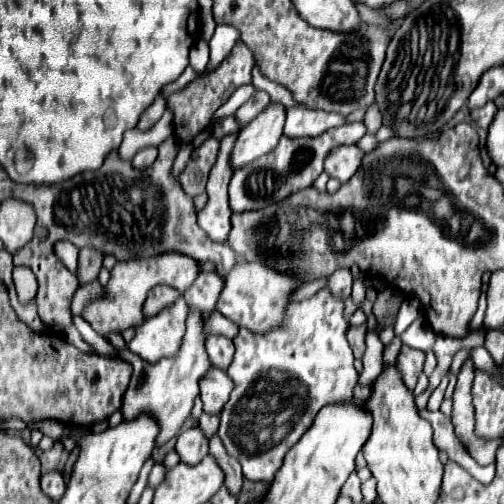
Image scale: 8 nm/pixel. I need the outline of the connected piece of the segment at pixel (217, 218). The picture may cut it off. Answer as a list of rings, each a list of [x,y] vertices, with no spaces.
[[[237,134],[227,135],[221,140],[217,162],[209,174],[207,182],[207,204],[203,210],[197,212],[197,224],[199,228],[215,242],[225,242],[227,234],[231,230],[231,208],[229,208],[228,185],[231,180],[231,150],[235,144]]]

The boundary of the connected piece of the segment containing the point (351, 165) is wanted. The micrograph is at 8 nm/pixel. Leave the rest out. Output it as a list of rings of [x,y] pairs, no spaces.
[[[337,146],[337,150],[331,150],[325,158],[325,172],[339,182],[347,182],[359,168],[363,154],[357,146]]]

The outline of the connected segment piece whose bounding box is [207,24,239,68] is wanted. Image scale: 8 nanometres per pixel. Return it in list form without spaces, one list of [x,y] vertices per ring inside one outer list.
[[[217,26],[215,28],[215,34],[213,38],[209,40],[209,48],[211,48],[211,60],[209,60],[209,66],[207,68],[215,68],[227,54],[229,50],[233,48],[233,44],[239,40],[239,34],[237,30],[233,30],[231,26]]]

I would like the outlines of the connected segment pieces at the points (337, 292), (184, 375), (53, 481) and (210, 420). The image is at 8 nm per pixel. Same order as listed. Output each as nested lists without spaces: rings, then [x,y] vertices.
[[[339,268],[337,272],[333,272],[329,278],[327,278],[327,282],[329,282],[329,290],[331,290],[331,294],[335,296],[335,298],[341,298],[341,300],[345,300],[345,298],[349,298],[351,296],[351,270],[347,270],[347,268]]]
[[[191,310],[189,312],[189,322],[187,322],[187,334],[183,338],[181,350],[175,358],[161,358],[159,362],[151,364],[145,362],[141,356],[133,354],[129,348],[121,352],[121,358],[133,364],[133,376],[127,386],[127,392],[123,396],[121,404],[121,414],[123,420],[133,420],[139,414],[149,414],[155,418],[159,424],[159,434],[155,438],[155,446],[163,446],[169,442],[173,436],[179,434],[183,422],[191,414],[193,400],[199,394],[199,378],[207,372],[209,368],[209,356],[205,352],[205,336],[201,334],[203,322],[201,322],[201,312]]]
[[[47,472],[41,476],[41,490],[51,498],[57,500],[65,492],[65,480],[61,472]]]
[[[203,412],[203,414],[201,414],[201,418],[199,418],[199,424],[201,424],[201,428],[205,430],[205,436],[207,436],[207,438],[211,438],[211,436],[213,436],[213,432],[217,432],[219,416],[217,416],[217,414],[207,414],[207,412]]]

